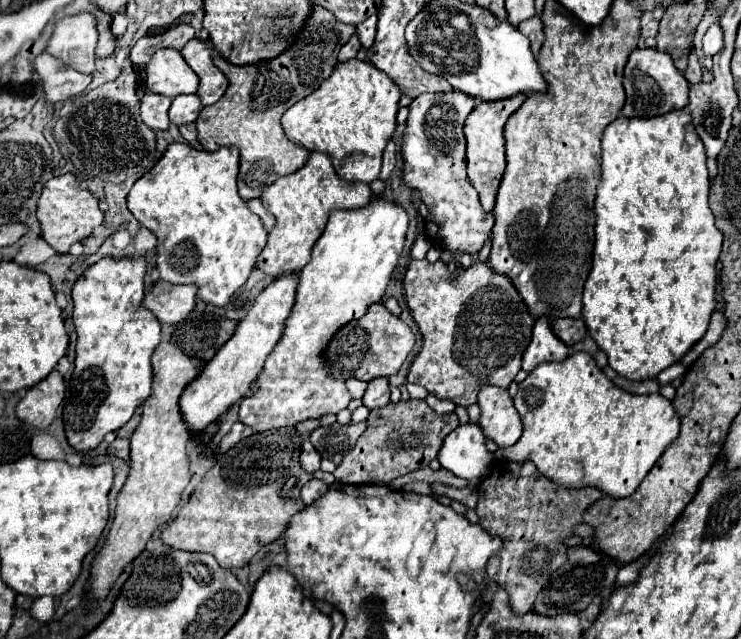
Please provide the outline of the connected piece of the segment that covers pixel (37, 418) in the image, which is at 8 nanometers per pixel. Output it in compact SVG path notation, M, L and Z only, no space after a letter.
M52 371L44 381L30 387L28 393L16 405L16 417L36 429L46 429L58 405L64 399L64 379L58 371Z

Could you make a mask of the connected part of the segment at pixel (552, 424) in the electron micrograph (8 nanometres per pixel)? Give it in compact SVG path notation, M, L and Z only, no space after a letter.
M572 353L562 363L538 365L518 387L514 399L516 411L522 419L522 437L514 447L498 449L496 457L508 461L530 461L538 471L562 487L596 487L610 497L628 497L648 475L652 465L664 453L664 449L678 437L678 427L668 427L674 417L674 407L668 399L654 395L630 395L618 389L604 373L596 367L588 353Z

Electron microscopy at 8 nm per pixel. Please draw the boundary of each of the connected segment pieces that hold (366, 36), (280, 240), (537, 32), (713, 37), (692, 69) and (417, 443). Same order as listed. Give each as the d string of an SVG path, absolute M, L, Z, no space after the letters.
M372 15L372 17L368 17L366 21L362 21L362 23L358 25L358 29L356 29L356 35L358 35L358 39L360 39L360 43L362 43L364 49L370 49L372 43L374 43L376 21L378 21L378 17Z
M310 153L306 165L292 175L276 179L262 193L262 205L276 217L274 229L268 233L268 243L258 257L258 269L270 277L284 273L298 273L308 261L312 245L324 231L330 211L334 209L360 209L372 199L366 183L344 183L332 169L332 161L324 153Z
M534 15L534 17L526 19L526 21L522 21L522 23L518 25L518 31L530 39L530 49L532 49L532 53L536 55L536 53L540 51L540 47L542 47L542 41L544 41L544 31L542 31L542 21L540 21L540 17Z
M716 23L716 25L712 25L710 29L708 29L708 33L704 35L704 41L702 41L702 49L704 49L704 55L708 55L708 57L714 57L720 49L722 49L722 45L724 45L724 39L722 39L722 33L720 33L720 25Z
M690 53L690 61L688 61L688 69L686 69L684 77L686 77L688 83L692 83L692 85L696 85L696 83L702 81L702 69L694 53Z
M416 399L390 403L384 409L372 409L368 417L368 429L362 433L352 453L348 453L342 465L334 471L334 477L342 485L390 483L392 479L426 467L432 459L436 459L444 437L452 433L458 425L460 423L456 413L438 415L426 405L426 401Z

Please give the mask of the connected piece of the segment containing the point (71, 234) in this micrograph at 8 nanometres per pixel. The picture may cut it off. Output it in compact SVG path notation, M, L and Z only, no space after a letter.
M72 173L54 177L44 185L42 195L38 199L38 221L42 227L44 241L56 253L68 253L72 243L90 237L92 231L102 225L102 219L104 213L98 209L96 197L88 189L82 189Z

